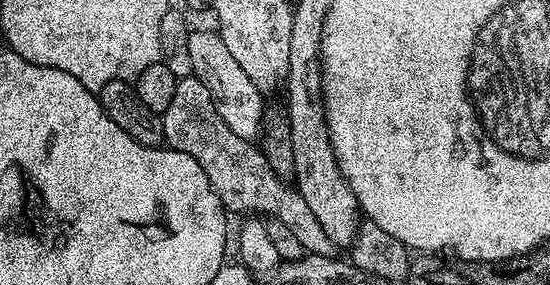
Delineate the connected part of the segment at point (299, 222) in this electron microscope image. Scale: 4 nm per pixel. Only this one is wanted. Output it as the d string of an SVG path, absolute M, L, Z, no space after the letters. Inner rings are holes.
M193 76L179 78L172 104L168 104L161 115L165 145L172 150L188 152L188 156L192 156L192 160L204 168L212 188L231 215L275 218L303 246L306 254L330 256L335 253L334 242L328 240L324 228L320 228L312 208L304 204L304 196L300 196L298 189L272 172L265 154L254 142L236 136L236 132L232 132L232 128L220 120L220 112L216 112L214 107L214 97L208 88L204 88L202 81Z

